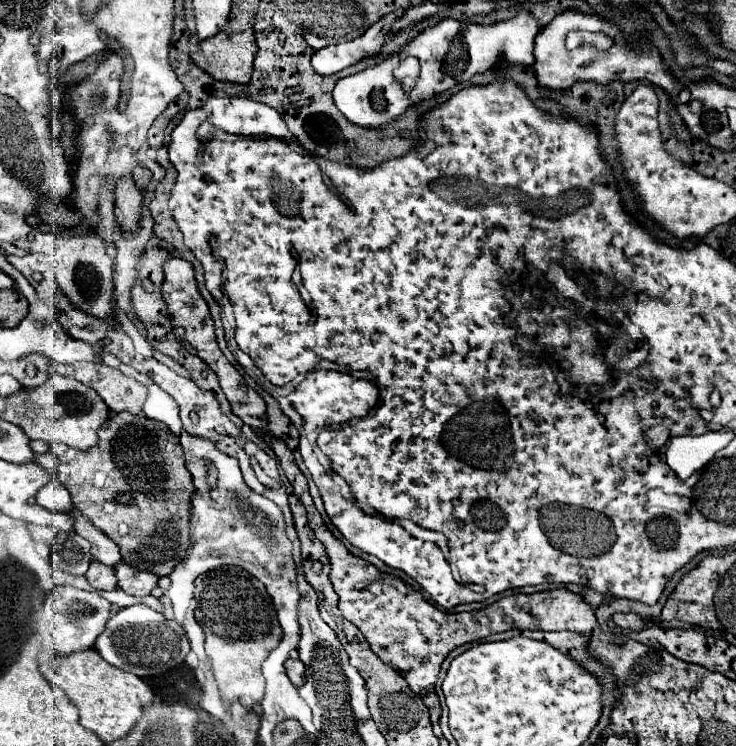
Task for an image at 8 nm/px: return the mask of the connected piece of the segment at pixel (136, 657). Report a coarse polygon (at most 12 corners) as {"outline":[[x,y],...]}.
{"outline":[[144,605],[108,619],[94,647],[138,677],[180,665],[182,625]]}

